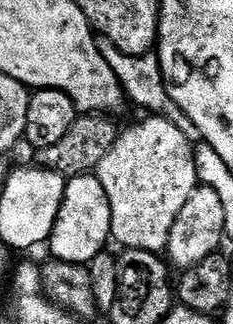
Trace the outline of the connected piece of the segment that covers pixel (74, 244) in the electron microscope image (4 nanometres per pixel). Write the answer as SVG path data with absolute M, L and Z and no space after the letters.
M90 173L69 178L64 201L49 236L48 247L55 260L76 265L89 264L110 239L111 208L101 180Z

